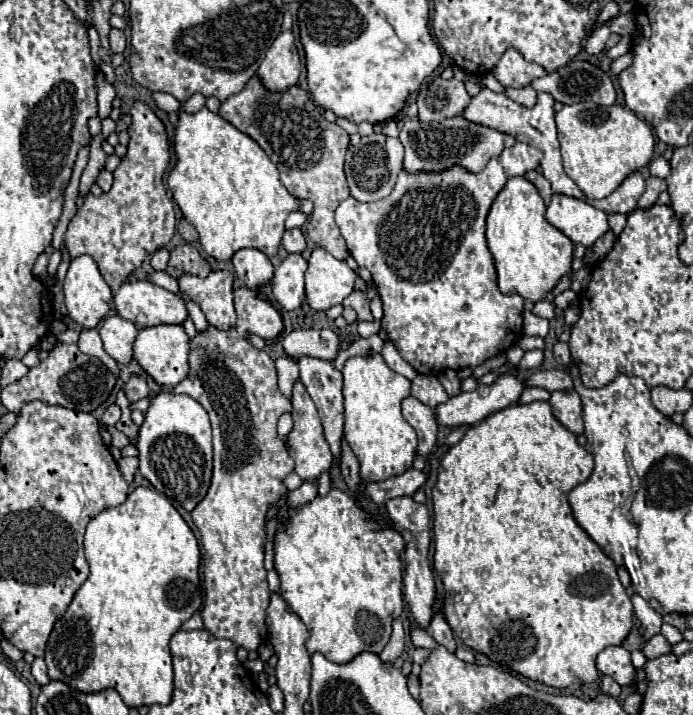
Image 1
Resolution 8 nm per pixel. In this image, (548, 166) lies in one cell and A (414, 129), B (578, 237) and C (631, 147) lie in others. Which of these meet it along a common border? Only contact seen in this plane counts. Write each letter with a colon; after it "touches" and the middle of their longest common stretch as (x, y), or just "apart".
A: touches (475, 123)
B: touches (569, 195)
C: touches (561, 159)

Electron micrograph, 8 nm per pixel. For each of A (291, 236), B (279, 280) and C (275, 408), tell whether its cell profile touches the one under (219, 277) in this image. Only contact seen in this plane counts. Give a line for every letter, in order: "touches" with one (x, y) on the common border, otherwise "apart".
A: apart
B: apart
C: touches (235, 314)

